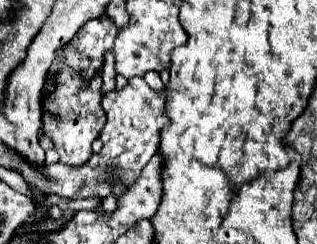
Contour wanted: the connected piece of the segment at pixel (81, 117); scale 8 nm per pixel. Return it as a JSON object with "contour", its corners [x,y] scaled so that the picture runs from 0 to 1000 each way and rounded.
{"contour":[[[199,299],[186,316],[186,365],[174,373],[174,430],[161,430],[174,463],[186,463],[186,496],[161,496],[161,480],[136,471],[136,545],[167,570],[180,627],[192,635],[192,668],[224,684],[256,684],[293,635],[287,586],[312,561],[312,529],[331,512],[331,463],[319,439],[319,316],[287,348],[287,365],[249,365],[249,316],[218,316]]]}

